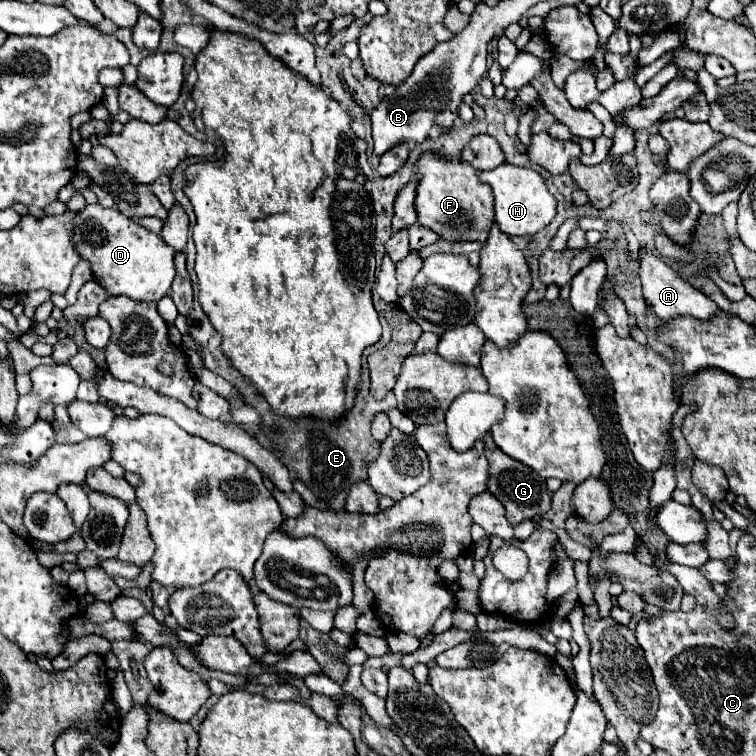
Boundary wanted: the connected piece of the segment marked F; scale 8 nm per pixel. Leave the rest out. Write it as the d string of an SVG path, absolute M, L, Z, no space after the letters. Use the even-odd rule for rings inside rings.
M423 153L415 163L417 171L417 197L415 213L417 223L435 231L449 243L455 241L479 241L485 243L494 222L494 196L491 188L482 183L479 173L467 161L447 159L435 153Z

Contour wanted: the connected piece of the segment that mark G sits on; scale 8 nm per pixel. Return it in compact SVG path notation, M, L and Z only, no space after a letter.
M487 433L487 437L485 437L485 453L487 453L487 459L489 459L487 489L503 503L503 507L507 511L507 519L509 519L511 525L519 525L525 519L541 517L543 513L547 513L551 509L551 495L549 495L547 487L545 487L545 479L539 477L539 473L535 473L527 465L511 459L511 457L507 457L491 441L491 433Z

